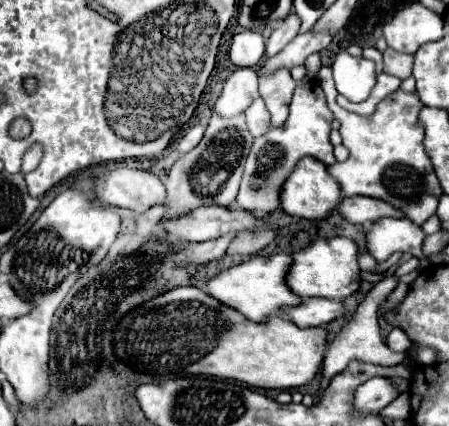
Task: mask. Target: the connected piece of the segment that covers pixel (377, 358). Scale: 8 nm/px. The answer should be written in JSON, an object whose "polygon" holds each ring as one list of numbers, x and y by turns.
{"polygon":[[395,274,391,276,385,276,381,282,377,282,371,292,367,294,367,298,359,304,357,312,353,314,353,318,341,328,341,332,333,338,333,342,329,344,329,350,327,350,327,356,323,360,323,376,335,376,339,372,343,372,347,368,349,362,357,360,357,362,371,362,371,364,381,364,381,366,397,366,405,360,403,354,399,352,393,352,387,348,387,344,381,342,381,332,379,332,379,322,377,322,377,312,379,312,379,306,385,302,385,298,397,288,399,284,399,278]]}

